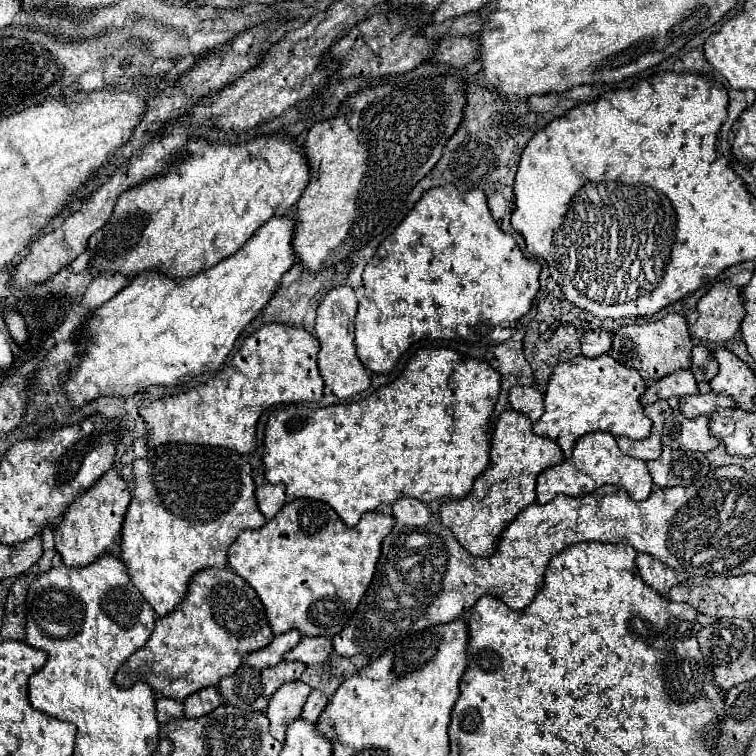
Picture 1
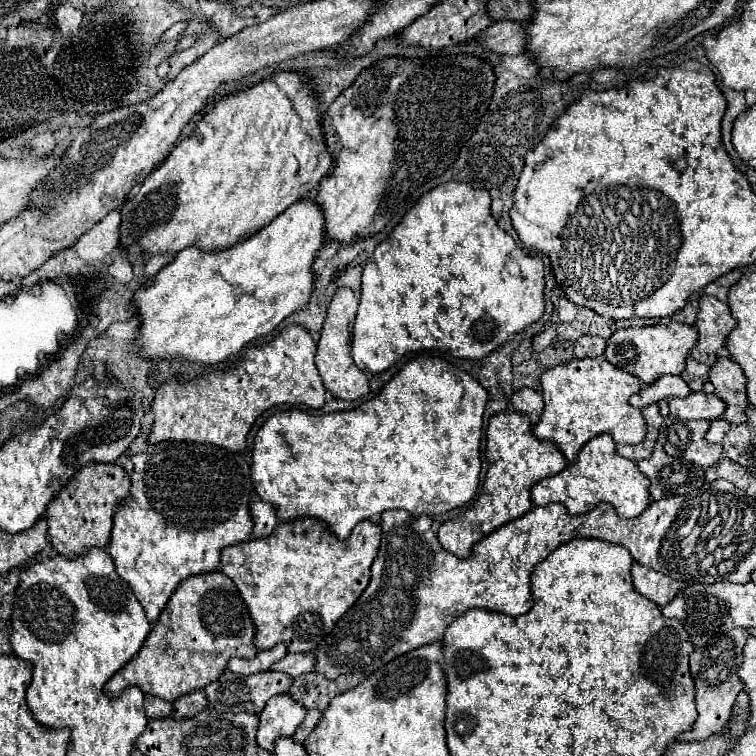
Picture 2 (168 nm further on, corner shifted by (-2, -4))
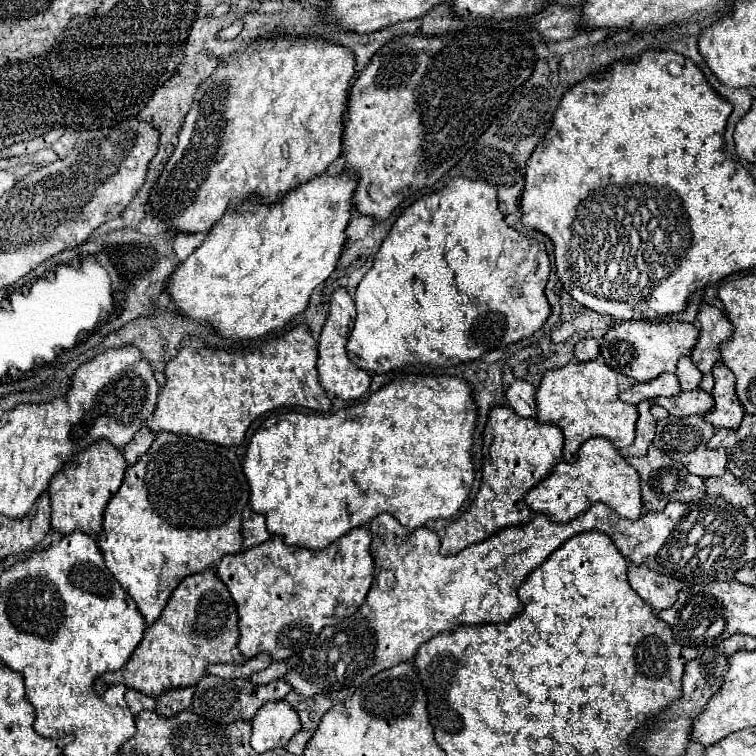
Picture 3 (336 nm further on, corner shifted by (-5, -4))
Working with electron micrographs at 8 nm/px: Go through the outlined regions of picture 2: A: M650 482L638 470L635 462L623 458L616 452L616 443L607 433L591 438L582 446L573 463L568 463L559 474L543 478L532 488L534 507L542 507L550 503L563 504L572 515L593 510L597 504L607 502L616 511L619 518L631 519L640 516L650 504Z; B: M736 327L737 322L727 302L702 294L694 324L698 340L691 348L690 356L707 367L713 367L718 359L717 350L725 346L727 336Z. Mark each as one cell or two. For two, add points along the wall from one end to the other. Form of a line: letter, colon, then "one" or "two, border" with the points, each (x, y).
A: one
B: one

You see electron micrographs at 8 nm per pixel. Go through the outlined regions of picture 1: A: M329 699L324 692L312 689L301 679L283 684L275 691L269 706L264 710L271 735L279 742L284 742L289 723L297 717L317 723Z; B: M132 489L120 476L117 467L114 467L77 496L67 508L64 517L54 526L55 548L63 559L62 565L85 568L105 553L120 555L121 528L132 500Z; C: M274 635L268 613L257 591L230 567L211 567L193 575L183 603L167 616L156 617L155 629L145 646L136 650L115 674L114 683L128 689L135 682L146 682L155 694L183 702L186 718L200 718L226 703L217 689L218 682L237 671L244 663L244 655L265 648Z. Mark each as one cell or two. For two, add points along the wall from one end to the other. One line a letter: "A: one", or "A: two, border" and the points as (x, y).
A: two, border (311, 688), (300, 711), (300, 716)
B: one
C: two, border (216, 687), (208, 686), (199, 689), (183, 702)

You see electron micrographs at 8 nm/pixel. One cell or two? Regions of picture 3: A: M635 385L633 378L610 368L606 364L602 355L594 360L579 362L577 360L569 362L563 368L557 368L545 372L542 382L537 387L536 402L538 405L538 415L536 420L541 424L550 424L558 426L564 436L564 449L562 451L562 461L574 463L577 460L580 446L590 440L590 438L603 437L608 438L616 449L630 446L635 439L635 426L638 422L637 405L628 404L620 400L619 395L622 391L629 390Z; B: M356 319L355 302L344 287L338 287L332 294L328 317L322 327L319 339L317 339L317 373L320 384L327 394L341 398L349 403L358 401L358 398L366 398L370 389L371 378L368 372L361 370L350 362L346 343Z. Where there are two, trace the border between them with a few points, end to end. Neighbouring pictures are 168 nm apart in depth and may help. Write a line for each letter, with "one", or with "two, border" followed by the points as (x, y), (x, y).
A: one
B: one

